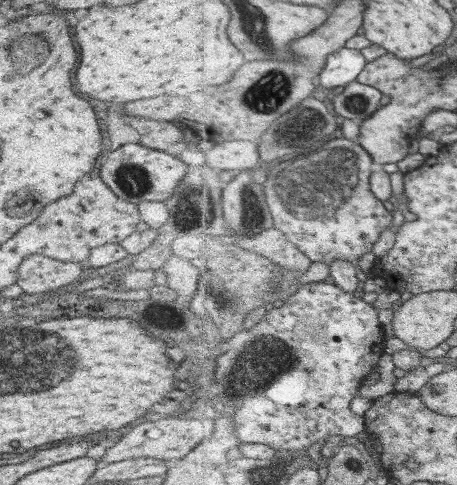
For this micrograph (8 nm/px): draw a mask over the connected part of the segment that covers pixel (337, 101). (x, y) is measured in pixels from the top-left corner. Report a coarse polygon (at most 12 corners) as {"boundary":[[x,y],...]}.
{"boundary":[[352,81],[333,99],[338,119],[360,124],[382,107],[376,87]]}

